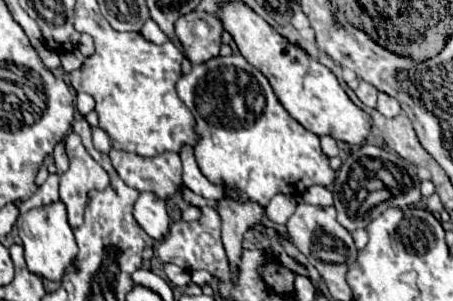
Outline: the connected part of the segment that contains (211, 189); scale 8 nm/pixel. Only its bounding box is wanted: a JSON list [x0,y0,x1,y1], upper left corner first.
[179,146,223,200]

